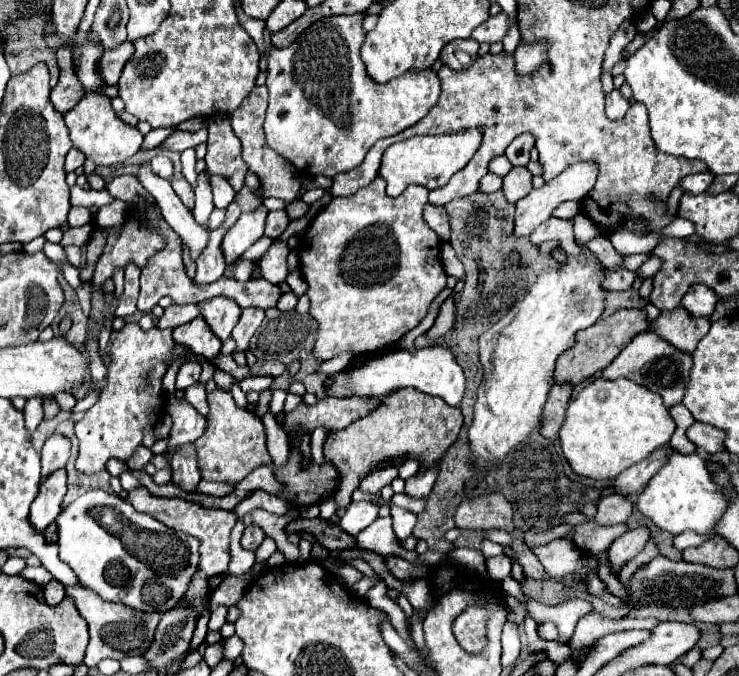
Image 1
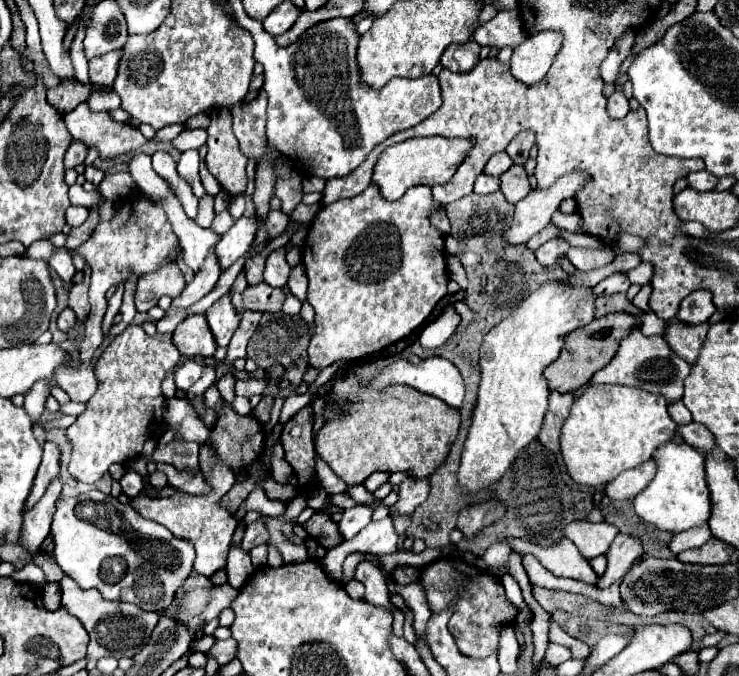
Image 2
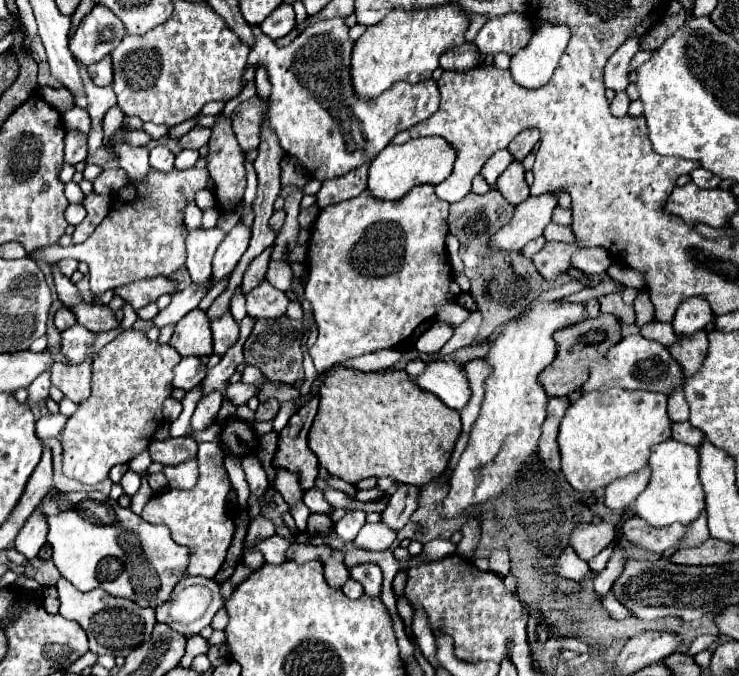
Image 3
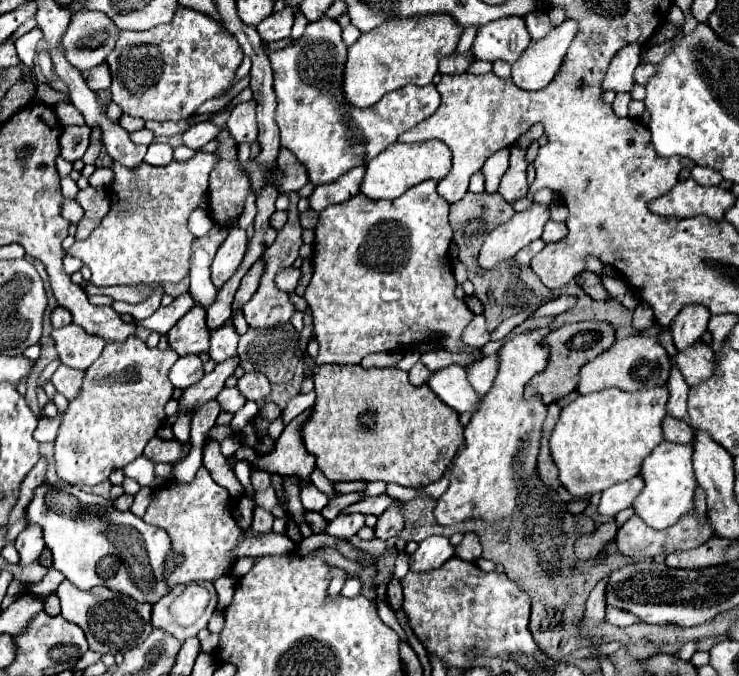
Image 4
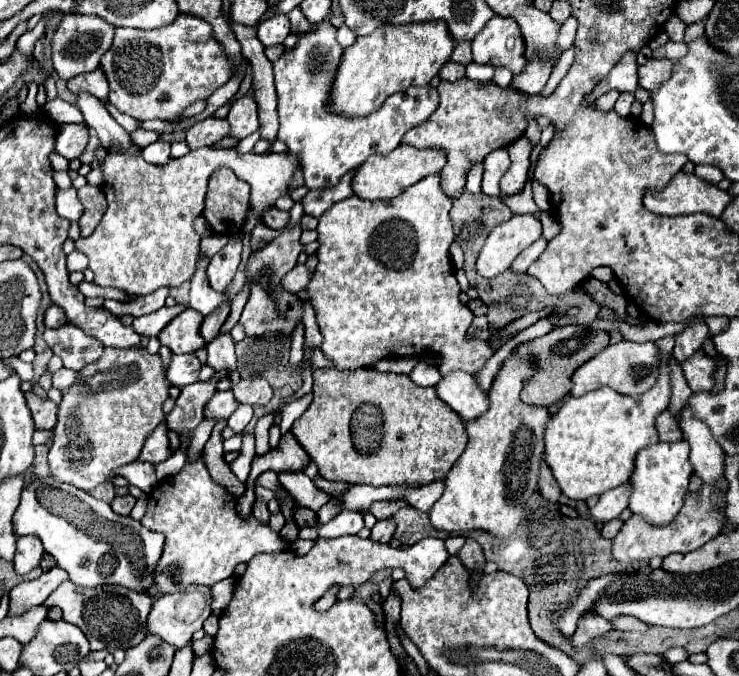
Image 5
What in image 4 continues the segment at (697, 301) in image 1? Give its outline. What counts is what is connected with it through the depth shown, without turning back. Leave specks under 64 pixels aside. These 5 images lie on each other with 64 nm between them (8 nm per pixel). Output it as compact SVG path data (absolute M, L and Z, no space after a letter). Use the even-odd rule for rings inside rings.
M686 304L670 326L676 348L684 350L696 340L700 340L702 334L706 332L708 320L710 320L708 308L704 308L702 304Z

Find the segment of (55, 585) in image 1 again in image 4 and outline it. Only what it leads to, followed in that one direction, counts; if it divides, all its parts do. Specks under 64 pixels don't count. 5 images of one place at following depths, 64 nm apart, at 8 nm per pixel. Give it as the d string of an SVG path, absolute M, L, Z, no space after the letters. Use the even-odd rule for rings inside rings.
M56 593L50 594L48 599L44 600L44 611L50 616L58 616L61 613L60 602Z

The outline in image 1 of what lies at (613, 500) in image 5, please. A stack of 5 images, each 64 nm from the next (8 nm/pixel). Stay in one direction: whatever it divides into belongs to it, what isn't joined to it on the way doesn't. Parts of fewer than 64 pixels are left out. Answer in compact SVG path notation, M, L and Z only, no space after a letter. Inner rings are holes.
M668 444L668 446L654 450L644 462L638 462L636 466L624 470L614 482L616 492L624 494L624 496L640 492L644 488L644 484L648 484L648 480L652 480L652 476L668 462L670 454L672 454L672 446Z

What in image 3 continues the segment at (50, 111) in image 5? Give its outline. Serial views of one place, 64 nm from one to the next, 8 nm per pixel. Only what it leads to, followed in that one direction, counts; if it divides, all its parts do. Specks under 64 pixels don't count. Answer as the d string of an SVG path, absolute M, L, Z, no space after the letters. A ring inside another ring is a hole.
M75 106L72 110L64 112L62 122L68 130L76 130L76 132L82 132L86 136L90 136L90 132L92 132L92 120L84 108Z

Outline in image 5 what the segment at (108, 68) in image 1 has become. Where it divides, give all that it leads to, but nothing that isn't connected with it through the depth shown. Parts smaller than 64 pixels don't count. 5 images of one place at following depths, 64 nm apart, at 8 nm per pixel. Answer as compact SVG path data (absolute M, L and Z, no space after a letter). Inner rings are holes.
M96 68L96 70L88 72L88 74L80 74L80 76L72 78L72 80L68 80L68 88L74 94L84 90L84 92L92 92L96 98L100 98L104 102L108 100L108 80L106 80L102 68Z

